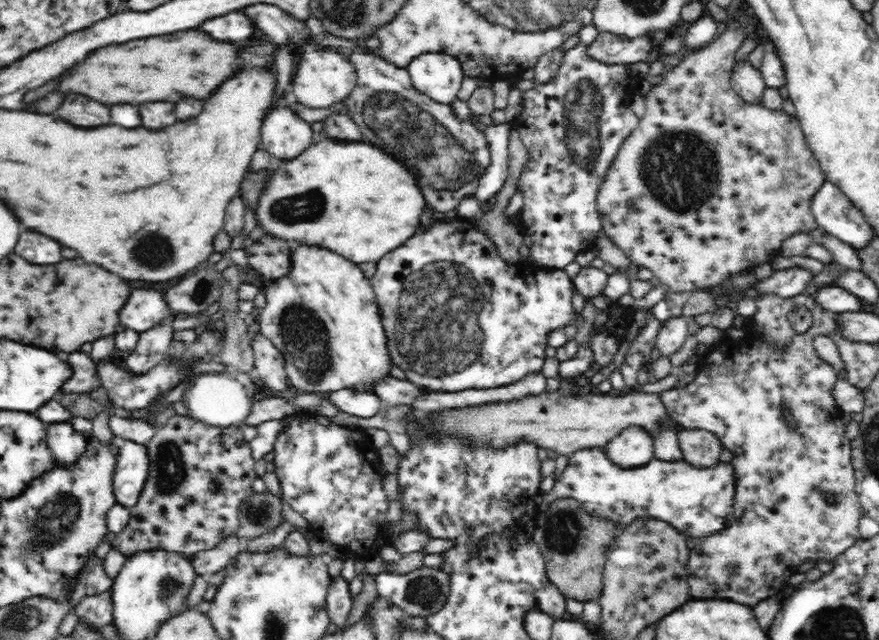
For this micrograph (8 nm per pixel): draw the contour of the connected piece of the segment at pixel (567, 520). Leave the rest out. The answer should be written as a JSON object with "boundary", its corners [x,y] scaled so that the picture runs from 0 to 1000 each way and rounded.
{"boundary":[[[637,778],[626,784],[608,817],[606,842],[620,875],[625,905],[644,934],[676,939],[686,917],[689,863],[705,831],[704,819],[667,800],[655,780]]]}

